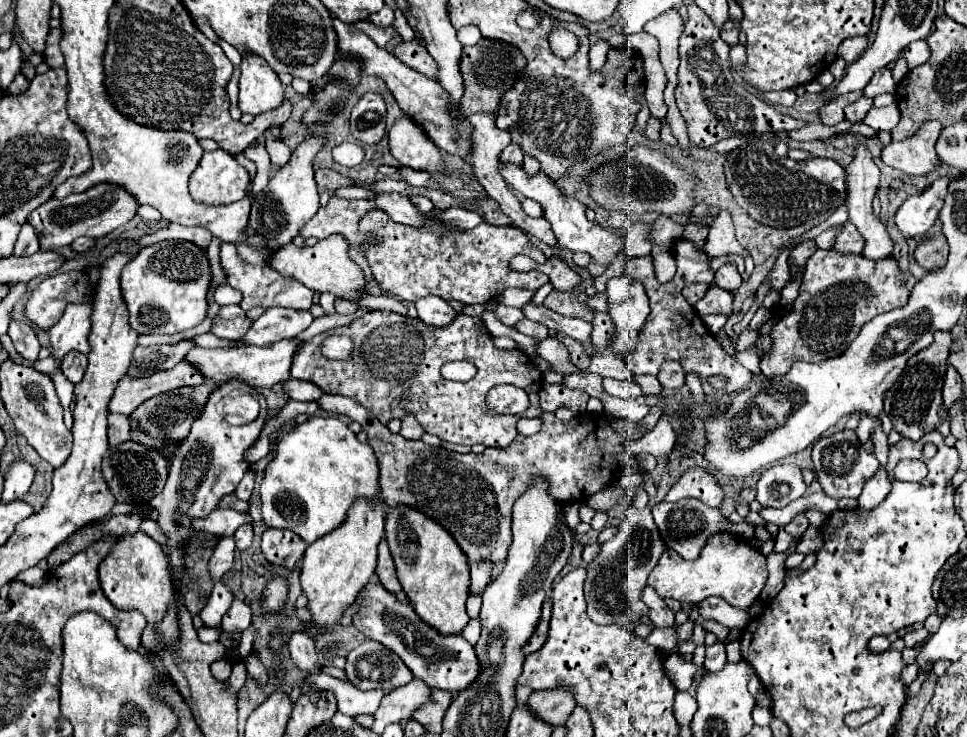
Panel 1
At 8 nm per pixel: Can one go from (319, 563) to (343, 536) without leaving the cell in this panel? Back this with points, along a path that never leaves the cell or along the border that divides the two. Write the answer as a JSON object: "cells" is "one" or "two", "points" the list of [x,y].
{"cells":"one","points":[[322,546]]}

